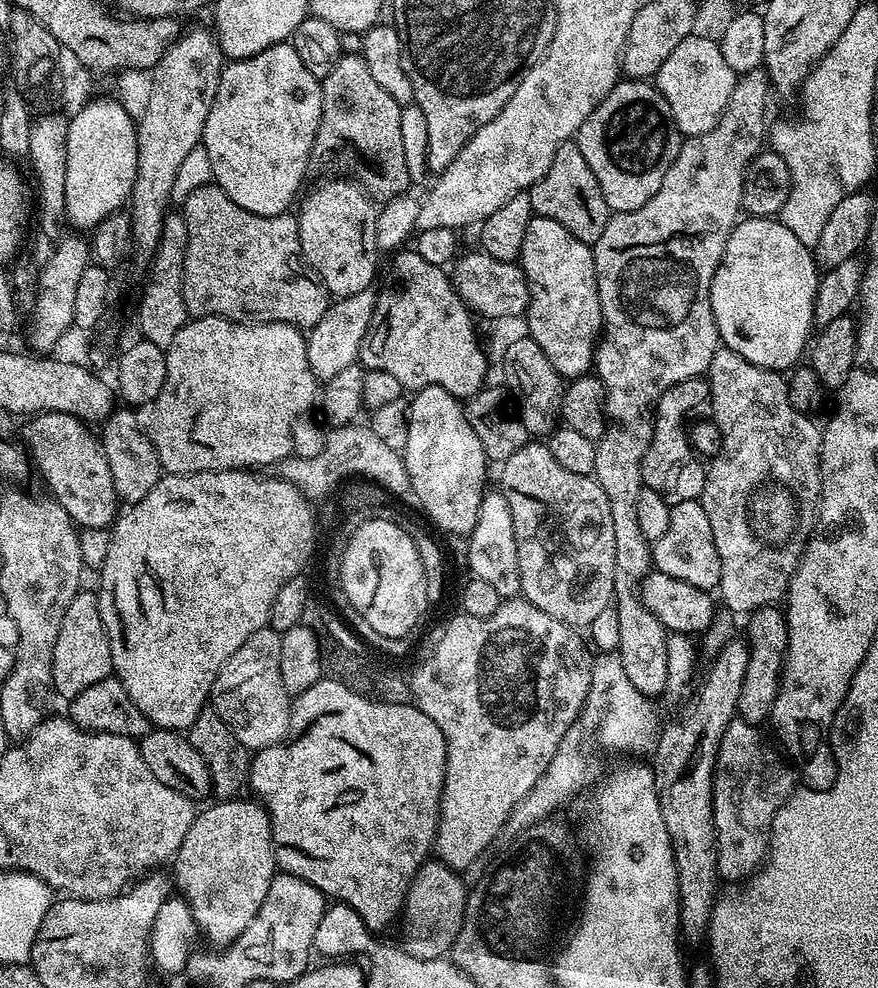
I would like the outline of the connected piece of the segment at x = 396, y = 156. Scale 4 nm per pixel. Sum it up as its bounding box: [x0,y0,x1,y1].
[316,55,410,201]

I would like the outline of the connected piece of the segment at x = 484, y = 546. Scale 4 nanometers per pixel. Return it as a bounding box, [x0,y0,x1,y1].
[467,490,521,600]

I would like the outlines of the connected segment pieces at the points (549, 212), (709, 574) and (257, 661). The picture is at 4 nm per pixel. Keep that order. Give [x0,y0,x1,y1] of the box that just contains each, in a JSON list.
[[527,139,610,246],[651,500,722,589],[210,626,290,750]]

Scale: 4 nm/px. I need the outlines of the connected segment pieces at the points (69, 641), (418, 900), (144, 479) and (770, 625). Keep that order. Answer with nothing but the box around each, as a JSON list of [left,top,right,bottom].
[[52,590,113,702],[400,858,467,961],[98,406,162,506],[736,606,788,726]]

